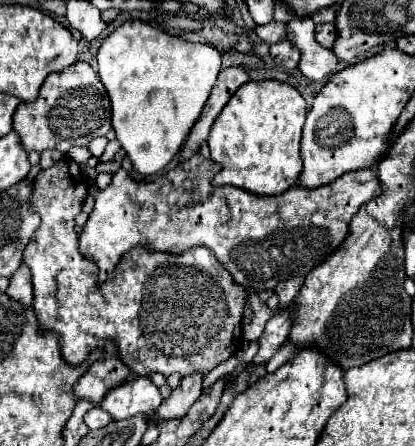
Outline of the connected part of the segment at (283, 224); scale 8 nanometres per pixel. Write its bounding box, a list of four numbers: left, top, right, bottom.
[79,154,381,296]

